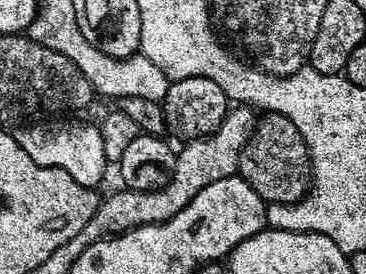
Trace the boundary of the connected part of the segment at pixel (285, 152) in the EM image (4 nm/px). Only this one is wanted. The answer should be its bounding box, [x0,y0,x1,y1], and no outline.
[238,112,312,205]

